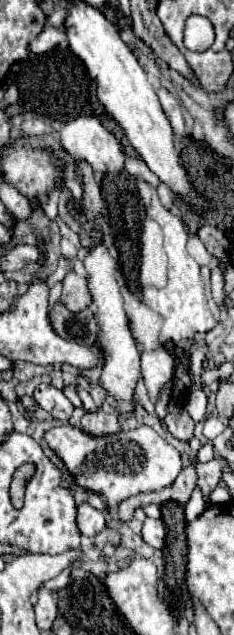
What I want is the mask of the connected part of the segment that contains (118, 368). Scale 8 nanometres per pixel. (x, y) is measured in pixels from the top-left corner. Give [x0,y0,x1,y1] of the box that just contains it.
[84,232,140,416]

